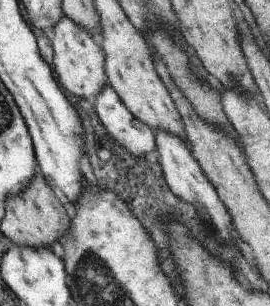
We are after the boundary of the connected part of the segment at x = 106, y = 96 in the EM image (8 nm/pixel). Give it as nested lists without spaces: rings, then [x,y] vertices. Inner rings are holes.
[[[111,85],[105,86],[94,100],[95,110],[103,126],[117,142],[121,142],[127,150],[131,150],[137,156],[147,154],[149,157],[149,154],[156,152],[154,130],[129,112]]]

